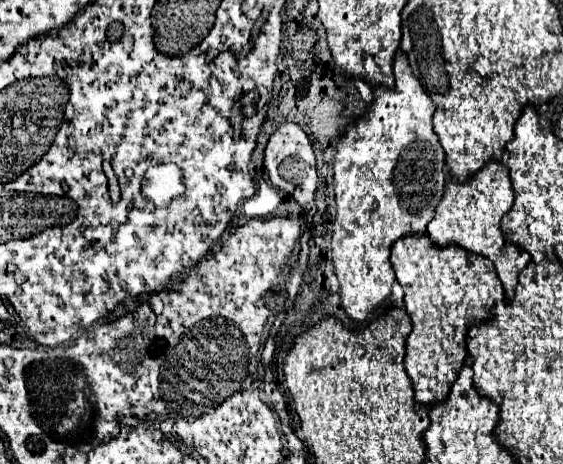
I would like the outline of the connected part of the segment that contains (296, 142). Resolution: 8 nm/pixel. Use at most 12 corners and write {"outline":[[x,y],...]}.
{"outline":[[288,122],[266,146],[276,188],[314,208],[316,158],[306,132]]}

